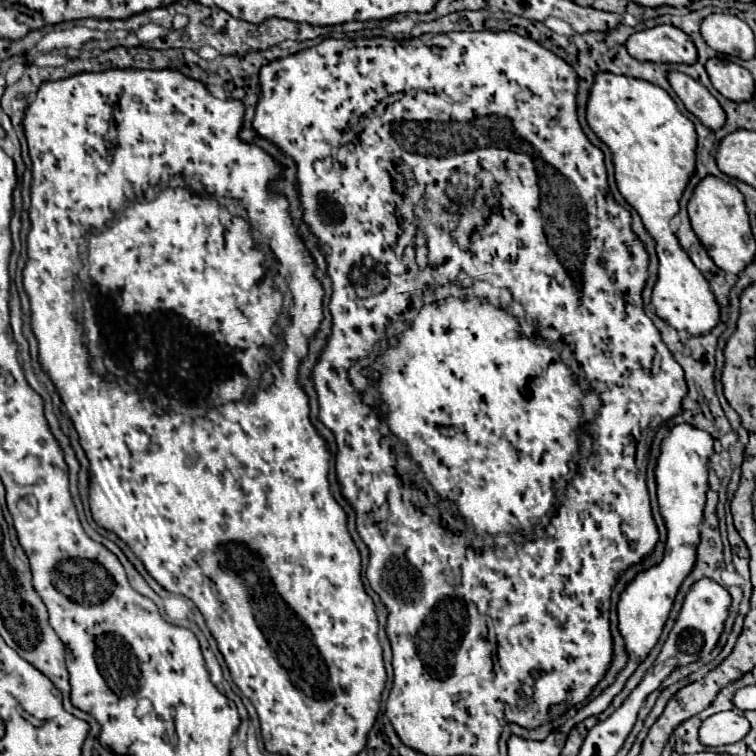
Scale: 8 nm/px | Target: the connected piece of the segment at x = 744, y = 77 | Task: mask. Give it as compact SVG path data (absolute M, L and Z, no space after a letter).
M710 58L706 62L706 72L712 80L712 86L726 96L728 100L750 100L754 92L752 74L726 58Z

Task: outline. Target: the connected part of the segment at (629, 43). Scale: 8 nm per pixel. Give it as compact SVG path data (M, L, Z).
M660 24L654 28L646 28L634 32L626 40L626 48L630 56L636 60L652 60L652 62L670 62L670 64L694 64L696 62L696 46L688 34L672 24Z

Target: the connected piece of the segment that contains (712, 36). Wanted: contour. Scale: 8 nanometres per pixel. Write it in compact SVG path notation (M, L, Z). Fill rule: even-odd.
M710 14L702 20L702 38L706 44L722 54L752 58L754 34L750 26L732 14Z

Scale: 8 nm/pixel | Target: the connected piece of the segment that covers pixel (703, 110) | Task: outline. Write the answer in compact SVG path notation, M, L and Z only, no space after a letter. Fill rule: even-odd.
M668 72L668 82L678 98L684 102L688 112L692 112L706 128L720 128L724 124L724 110L720 108L718 100L688 74L682 72Z

